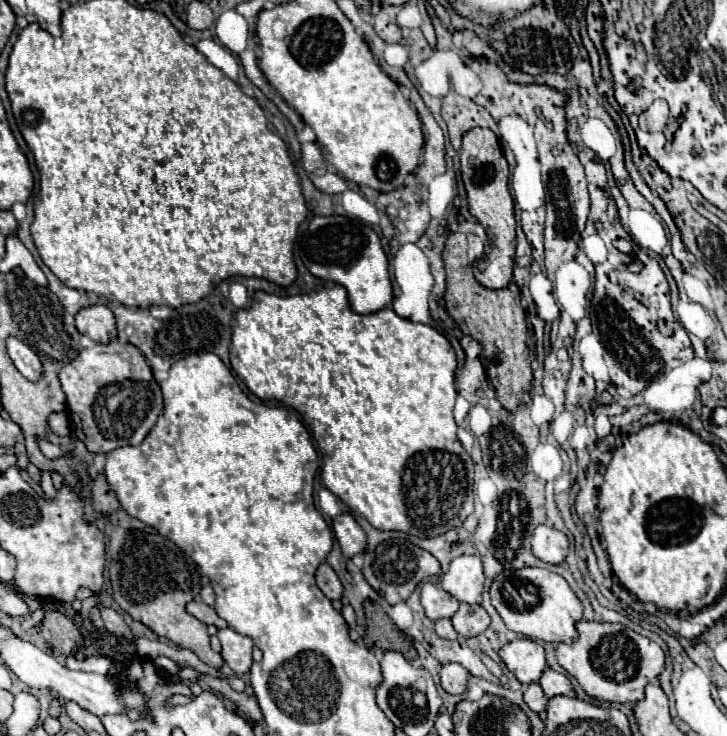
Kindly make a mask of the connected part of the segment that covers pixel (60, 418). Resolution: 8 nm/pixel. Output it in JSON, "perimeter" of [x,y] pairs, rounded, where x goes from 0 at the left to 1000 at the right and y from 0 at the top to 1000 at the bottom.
{"perimeter":[[[91,558],[70,563],[66,577],[70,586],[80,592],[88,594],[96,588],[96,572],[94,572]]]}

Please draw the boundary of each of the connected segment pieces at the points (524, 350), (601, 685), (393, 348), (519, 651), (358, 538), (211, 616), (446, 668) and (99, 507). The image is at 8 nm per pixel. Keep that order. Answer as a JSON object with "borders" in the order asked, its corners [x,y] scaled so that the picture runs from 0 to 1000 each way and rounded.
{"borders":[[[[652,298],[638,300],[627,317],[619,317],[611,344],[608,344],[611,363],[613,363],[611,409],[613,409],[616,425],[633,442],[633,447],[641,455],[649,455],[663,469],[660,488],[669,499],[671,515],[680,520],[685,545],[693,550],[693,556],[699,556],[704,561],[718,548],[721,534],[729,531],[729,526],[732,526],[729,493],[737,488],[737,482],[735,482],[732,469],[726,474],[724,461],[725,465],[732,465],[733,448],[724,447],[726,444],[722,435],[724,425],[717,414],[714,399],[704,398],[699,391],[685,393],[685,395],[669,393],[652,379],[649,357],[644,352],[644,325],[641,325],[644,317],[669,319],[666,308]]],[[[798,844],[795,849],[795,871],[779,876],[770,874],[765,882],[765,893],[768,901],[790,920],[795,923],[795,928],[801,931],[801,936],[831,955],[875,955],[886,950],[886,933],[891,931],[894,923],[905,920],[913,912],[913,885],[908,882],[908,876],[902,876],[900,871],[894,871],[891,865],[853,849],[853,846],[820,846],[820,844]]],[[[470,387],[443,391],[437,398],[418,398],[418,401],[395,401],[382,404],[363,395],[352,395],[352,406],[341,420],[330,420],[325,425],[325,444],[319,447],[316,467],[318,500],[327,507],[327,512],[341,523],[341,529],[358,542],[382,542],[404,553],[413,564],[418,564],[421,580],[426,580],[437,610],[446,624],[443,635],[443,654],[446,659],[468,675],[487,697],[501,700],[517,719],[525,721],[556,721],[569,730],[600,730],[619,719],[633,716],[641,702],[652,694],[649,678],[649,656],[652,656],[652,629],[638,613],[635,602],[627,594],[627,575],[622,567],[627,529],[624,529],[624,504],[627,504],[627,480],[619,463],[602,452],[591,442],[567,439],[561,433],[547,431],[539,420],[523,420],[512,428],[492,428],[481,420],[479,398]]],[[[710,868],[688,882],[696,906],[715,923],[715,928],[737,928],[754,909],[748,879],[732,868]]],[[[470,697],[470,700],[459,702],[457,719],[459,719],[459,727],[462,727],[473,754],[487,757],[487,754],[495,751],[495,743],[498,743],[498,751],[501,751],[503,724],[498,721],[498,716],[490,711],[490,705],[481,697]]],[[[261,817],[261,819],[256,822],[256,830],[259,830],[261,836],[267,836],[270,841],[275,841],[278,846],[283,846],[283,849],[297,849],[300,855],[303,855],[303,852],[311,852],[311,844],[303,841],[303,838],[297,836],[297,830],[294,830],[289,822],[278,819],[278,817]]],[[[613,901],[605,909],[605,928],[622,944],[635,944],[644,931],[646,914],[630,901]]],[[[139,641],[128,656],[128,686],[133,696],[154,697],[166,692],[166,686],[151,664],[143,641]]]]}

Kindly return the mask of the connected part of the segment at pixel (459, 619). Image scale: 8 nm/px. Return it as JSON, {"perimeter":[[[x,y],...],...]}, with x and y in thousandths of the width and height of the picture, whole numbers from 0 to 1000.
{"perimeter":[[[633,819],[633,827],[622,838],[622,849],[627,852],[630,863],[635,865],[652,865],[674,849],[674,838],[663,822],[644,822]]]}

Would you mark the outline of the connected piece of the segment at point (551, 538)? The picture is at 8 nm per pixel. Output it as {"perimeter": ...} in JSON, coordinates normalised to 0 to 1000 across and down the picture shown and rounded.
{"perimeter":[[[757,713],[737,716],[735,732],[732,732],[732,749],[740,760],[751,765],[773,765],[779,760],[781,743],[784,743],[784,735],[773,721]]]}

